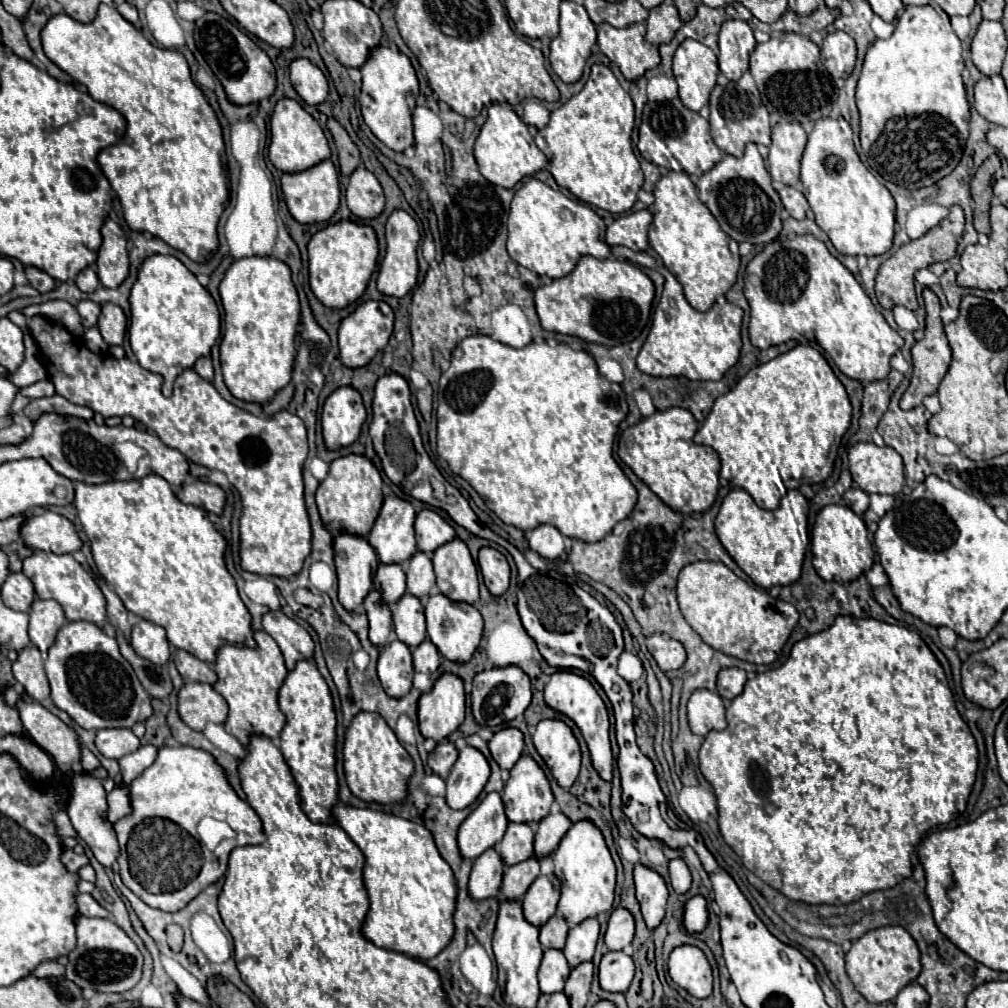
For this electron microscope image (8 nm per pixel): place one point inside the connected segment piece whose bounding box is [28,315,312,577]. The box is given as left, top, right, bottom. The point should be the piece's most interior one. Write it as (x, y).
(262, 457)

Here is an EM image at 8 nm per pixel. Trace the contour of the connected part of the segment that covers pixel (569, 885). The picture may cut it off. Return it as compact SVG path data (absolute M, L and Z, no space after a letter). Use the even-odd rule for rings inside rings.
M580 821L570 827L566 837L560 841L558 849L552 853L552 861L556 867L554 875L560 881L560 893L562 893L558 913L568 923L578 925L584 919L610 911L616 887L616 867L602 833L590 821Z

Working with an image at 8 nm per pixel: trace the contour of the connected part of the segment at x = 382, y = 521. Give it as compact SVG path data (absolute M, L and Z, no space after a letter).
M386 497L380 515L368 535L380 563L404 563L416 549L414 507L398 497Z

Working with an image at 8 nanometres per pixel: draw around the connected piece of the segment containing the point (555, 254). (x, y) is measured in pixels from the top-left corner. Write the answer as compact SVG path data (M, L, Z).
M528 179L516 193L510 205L510 215L508 215L508 253L514 263L538 273L540 277L546 275L550 279L560 279L568 275L580 257L592 255L596 259L606 259L610 257L610 247L604 243L604 231L606 225L604 221L584 203L578 203L574 199L568 199L560 191L554 191L546 183L538 179Z

